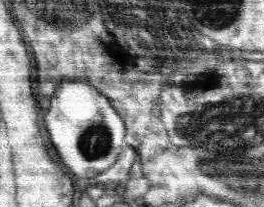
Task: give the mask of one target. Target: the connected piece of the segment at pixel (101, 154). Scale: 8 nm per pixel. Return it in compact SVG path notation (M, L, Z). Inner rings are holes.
M67 82L51 98L45 114L45 128L68 172L77 178L91 178L107 170L125 145L126 126L113 110L109 98L85 82Z

